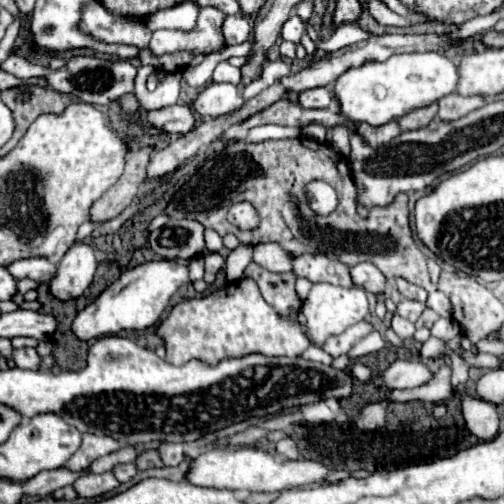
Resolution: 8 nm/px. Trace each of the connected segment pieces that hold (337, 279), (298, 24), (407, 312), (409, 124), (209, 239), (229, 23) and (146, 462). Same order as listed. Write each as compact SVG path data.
M300 254L292 258L292 272L300 278L314 282L330 282L338 286L352 286L348 268L324 254Z
M292 14L292 16L284 22L280 36L282 36L284 40L288 40L288 42L298 42L300 36L302 36L302 32L304 32L304 24L302 24L302 20L300 20L298 16Z
M402 300L396 304L396 314L402 318L408 318L412 322L416 322L416 318L422 314L424 304L416 302L416 300Z
M430 104L428 108L414 108L412 112L404 114L398 124L402 130L416 130L416 128L424 128L428 126L428 122L436 116L438 112L438 104Z
M210 228L204 230L204 240L206 240L206 250L208 252L220 252L222 250L222 238L216 232L212 232Z
M226 16L224 18L224 28L222 28L222 36L224 36L224 44L232 46L232 44L240 44L246 42L250 38L252 26L250 22L242 16Z
M144 450L144 452L140 452L140 460L136 460L136 468L138 470L148 470L152 466L156 466L156 468L164 466L162 460L160 460L160 456L158 456L158 452L156 450Z

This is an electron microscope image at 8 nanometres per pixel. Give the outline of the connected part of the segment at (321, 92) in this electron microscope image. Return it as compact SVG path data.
M330 88L304 90L304 92L300 92L296 104L300 108L328 108L332 104L332 92L330 92Z

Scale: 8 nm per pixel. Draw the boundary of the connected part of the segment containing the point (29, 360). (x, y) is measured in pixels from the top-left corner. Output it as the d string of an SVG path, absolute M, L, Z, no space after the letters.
M20 348L20 350L14 350L14 362L18 368L40 370L42 358L38 356L38 352L34 348Z

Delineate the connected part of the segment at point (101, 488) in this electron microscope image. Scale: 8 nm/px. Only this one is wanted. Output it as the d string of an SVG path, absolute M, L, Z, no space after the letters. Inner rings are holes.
M102 472L102 474L82 474L74 480L74 490L82 498L96 498L104 492L110 492L118 486L120 482L114 478L112 472Z

